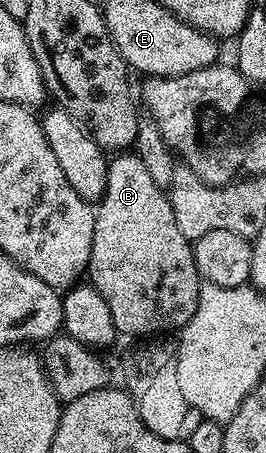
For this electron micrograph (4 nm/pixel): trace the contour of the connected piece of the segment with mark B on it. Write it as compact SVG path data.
M116 154L109 159L106 190L100 195L94 211L96 214L94 218L94 242L90 246L90 262L88 263L86 276L92 287L98 290L98 294L102 294L102 298L106 298L106 306L110 306L110 318L114 318L117 333L124 335L125 332L128 336L140 336L136 338L152 338L157 334L172 334L179 329L185 328L190 322L190 318L194 318L194 310L198 310L198 294L200 293L202 281L194 262L192 244L184 237L182 230L178 230L178 222L174 222L174 210L168 201L168 193L158 186L158 182L154 182L154 178L150 178L150 173L146 171L146 165L142 162L140 156Z

